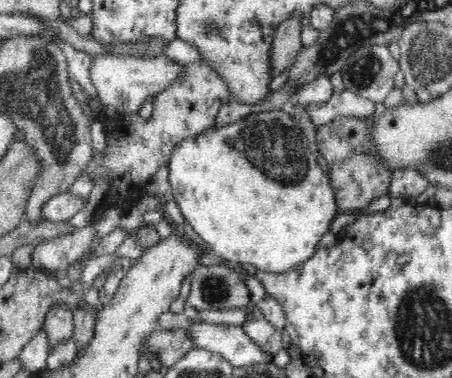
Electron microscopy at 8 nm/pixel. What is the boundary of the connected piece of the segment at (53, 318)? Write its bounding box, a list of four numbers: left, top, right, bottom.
[44,303,74,348]

